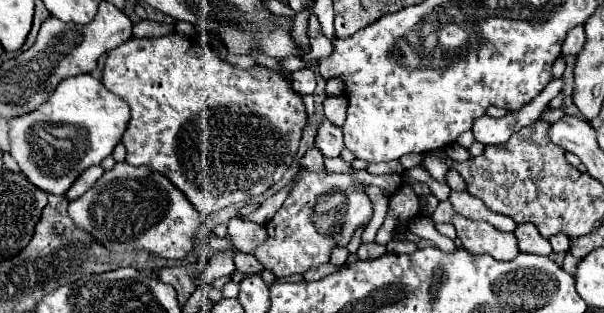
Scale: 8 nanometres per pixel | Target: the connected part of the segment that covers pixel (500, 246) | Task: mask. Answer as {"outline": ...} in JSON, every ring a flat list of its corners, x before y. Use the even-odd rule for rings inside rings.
{"outline":[[442,201,432,215,434,223,452,223,468,253,488,253,498,261,510,261,520,251,512,233,498,231,486,221,472,221,454,211,450,201]]}

